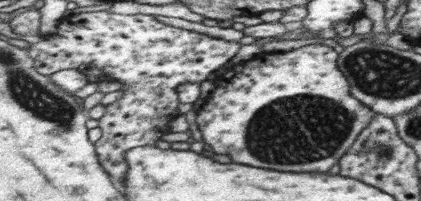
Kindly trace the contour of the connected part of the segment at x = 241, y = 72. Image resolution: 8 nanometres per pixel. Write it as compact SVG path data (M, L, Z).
M310 44L281 53L262 52L257 56L258 60L234 65L217 78L214 91L197 113L196 123L205 146L216 154L232 156L234 162L256 168L282 172L328 172L340 162L377 115L375 110L352 96L351 81L342 70L338 70L338 56L340 54L333 47Z

